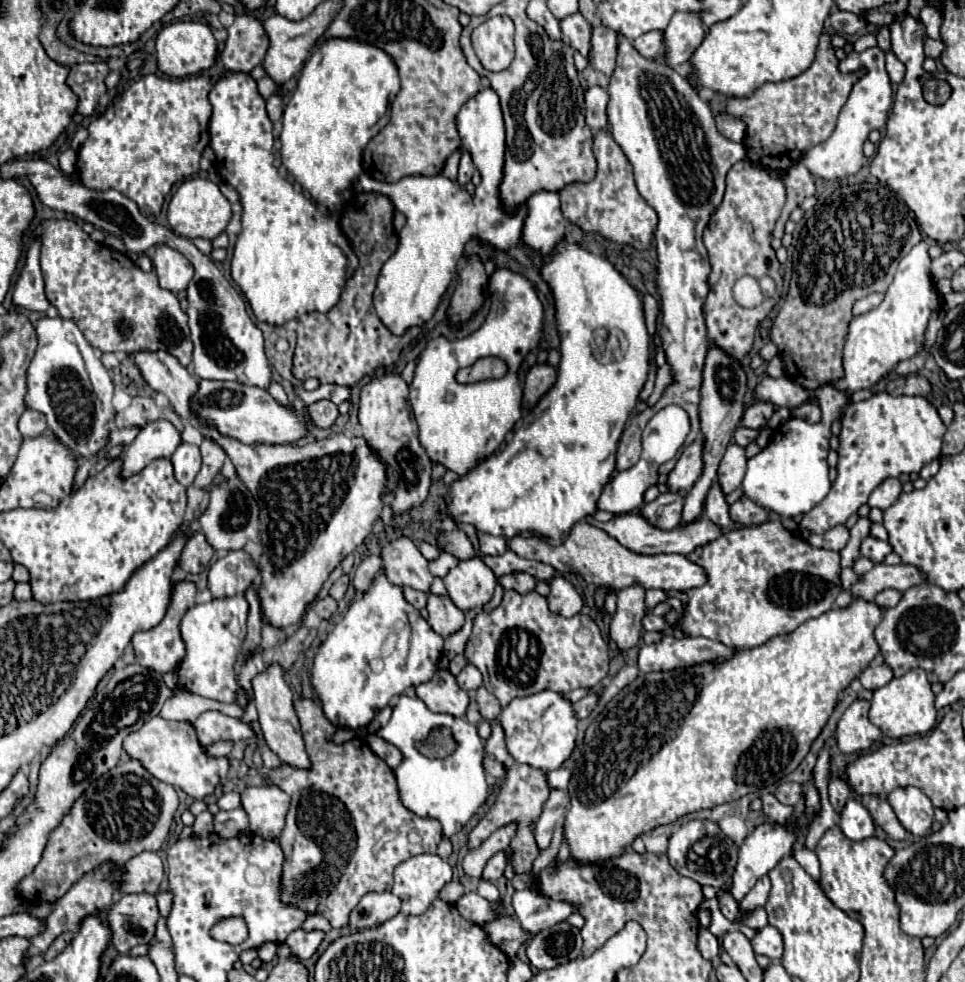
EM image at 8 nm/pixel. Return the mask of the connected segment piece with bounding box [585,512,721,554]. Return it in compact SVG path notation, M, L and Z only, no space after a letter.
M631 512L625 516L617 516L609 522L599 522L594 517L588 516L585 521L589 524L605 530L609 536L613 536L621 546L625 546L627 550L635 552L635 554L691 554L693 548L697 548L699 544L707 544L711 540L715 540L717 536L721 536L721 528L711 524L711 520L703 520L699 518L697 522L691 522L687 526L677 526L671 532L663 532L651 524L647 524L639 514Z

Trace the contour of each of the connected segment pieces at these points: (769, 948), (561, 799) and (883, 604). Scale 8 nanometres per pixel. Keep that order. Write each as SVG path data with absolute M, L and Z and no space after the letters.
M765 926L761 928L755 938L751 940L753 944L753 950L757 954L765 954L769 956L771 960L781 960L783 956L783 938L781 938L781 932L773 926Z
M551 790L551 796L543 806L539 820L535 822L535 842L541 852L549 846L555 826L563 822L565 810L567 810L567 792L565 790Z
M887 589L881 591L875 598L875 604L879 606L879 608L891 608L891 606L895 606L897 602L901 599L902 593L893 590L893 589Z

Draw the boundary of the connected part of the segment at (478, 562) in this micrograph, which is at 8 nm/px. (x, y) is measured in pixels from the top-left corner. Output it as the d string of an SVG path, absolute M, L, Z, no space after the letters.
M471 558L465 562L459 562L447 576L445 586L449 592L449 598L461 608L481 608L493 598L493 590L497 586L497 578L483 564L481 558Z

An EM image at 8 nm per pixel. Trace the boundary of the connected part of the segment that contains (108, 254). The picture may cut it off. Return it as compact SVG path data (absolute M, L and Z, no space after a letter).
M45 220L35 230L41 238L41 272L45 278L45 292L49 302L63 318L75 320L87 342L101 352L133 354L139 350L165 350L173 354L183 366L191 362L191 338L187 332L187 314L179 308L179 300L169 290L161 288L153 272L143 272L135 262L103 244L97 244L73 220Z

